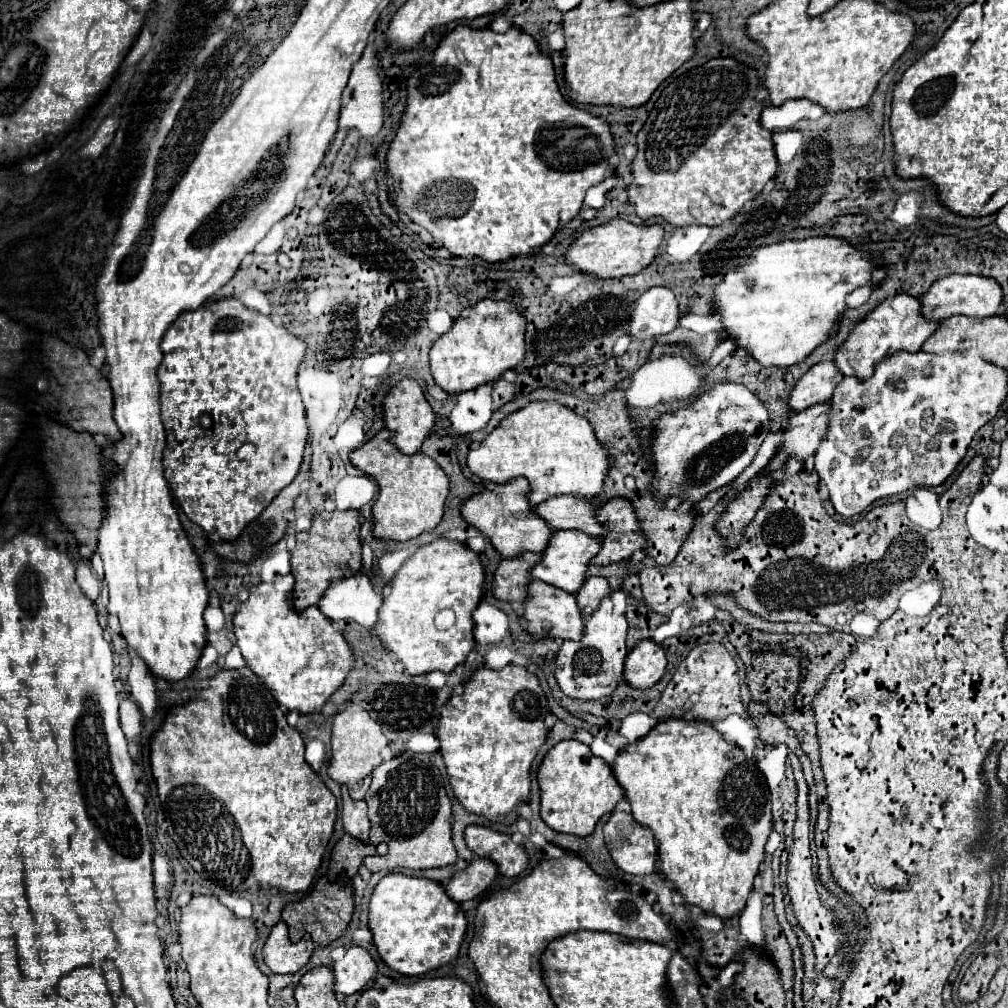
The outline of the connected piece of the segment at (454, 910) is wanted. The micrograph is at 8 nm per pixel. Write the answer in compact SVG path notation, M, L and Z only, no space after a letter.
M390 873L378 881L378 885L372 891L370 897L370 913L368 913L368 929L372 931L372 943L376 945L376 951L380 959L394 971L402 975L424 975L432 969L438 969L450 961L456 959L460 943L466 933L466 917L464 911L458 903L454 903L444 887L436 881L430 879L420 879L420 877L408 877L408 875L398 875Z

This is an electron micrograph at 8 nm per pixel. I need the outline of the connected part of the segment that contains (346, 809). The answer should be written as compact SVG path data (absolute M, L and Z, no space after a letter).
M342 787L342 825L348 835L368 841L370 823L366 815L366 801L354 801L346 787Z

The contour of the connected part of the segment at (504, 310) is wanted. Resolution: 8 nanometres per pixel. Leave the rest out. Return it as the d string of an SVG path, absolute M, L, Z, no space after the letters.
M482 299L474 307L466 307L454 319L452 329L432 343L430 369L434 381L446 393L462 393L496 381L506 369L516 367L524 359L524 329L526 319L512 303Z

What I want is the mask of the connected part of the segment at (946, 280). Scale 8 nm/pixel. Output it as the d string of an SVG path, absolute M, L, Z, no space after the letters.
M948 275L938 279L922 297L920 297L920 313L932 321L944 321L952 315L966 315L966 317L992 317L998 313L1002 303L1002 289L990 277L980 275Z

